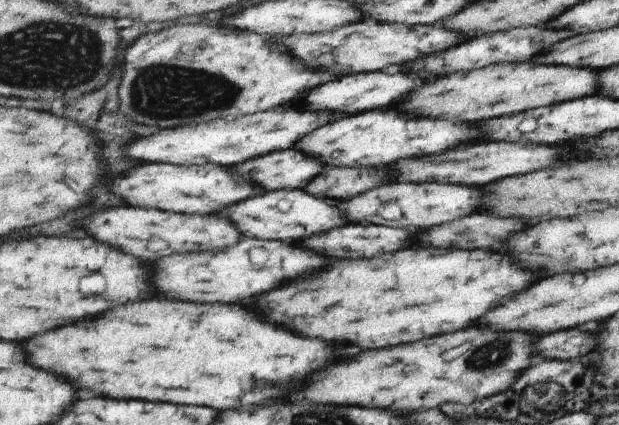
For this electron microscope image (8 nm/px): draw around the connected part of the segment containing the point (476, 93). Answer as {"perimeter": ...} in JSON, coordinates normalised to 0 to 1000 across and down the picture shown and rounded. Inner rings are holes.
{"perimeter":[[[845,146],[835,155],[832,151],[796,151],[796,155],[787,155],[777,165],[758,165],[758,169],[742,169],[742,174],[725,174],[725,179],[693,188],[683,202],[677,202],[674,212],[667,212],[661,226],[654,226],[648,235],[645,259],[670,264],[670,273],[709,273],[709,282],[774,287],[774,282],[787,282],[796,273],[809,273],[809,268],[832,268],[832,264],[868,254],[868,249],[887,249],[897,240],[952,226],[961,216],[961,174],[966,174],[966,165],[958,169],[958,165],[945,165],[942,158],[922,160],[910,153],[871,155],[871,151],[855,151],[855,146]]]}

